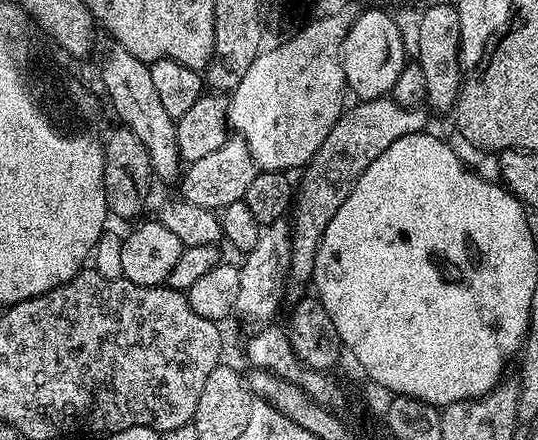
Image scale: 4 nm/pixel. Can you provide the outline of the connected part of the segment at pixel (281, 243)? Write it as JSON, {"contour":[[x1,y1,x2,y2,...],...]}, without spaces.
{"contour":[[282,218,264,225,259,234,259,242,249,252,244,253,239,264,239,302,236,306,238,313,242,312,249,320,254,320,254,325,261,326,277,312,277,307,281,304,281,299,285,296,285,284,290,283,289,267,291,266,291,246,293,245,293,233,288,219]]}

